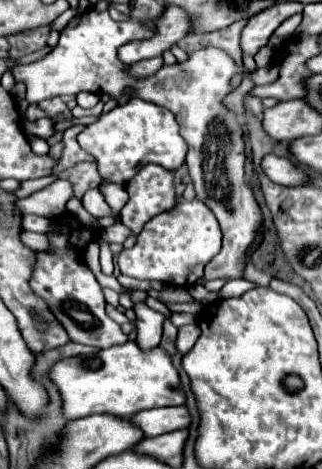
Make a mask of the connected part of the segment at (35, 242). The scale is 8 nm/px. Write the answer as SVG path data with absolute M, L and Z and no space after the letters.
M24 231L24 233L22 233L22 241L24 241L30 249L34 249L34 251L52 251L50 241L48 241L48 237L46 237L46 235Z

